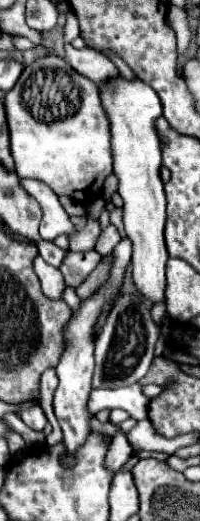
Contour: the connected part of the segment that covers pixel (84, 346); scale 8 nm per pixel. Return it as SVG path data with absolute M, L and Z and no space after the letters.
M123 237L119 241L119 247L115 247L113 257L113 269L111 269L111 277L109 281L87 301L81 303L79 313L73 313L69 325L67 325L67 349L57 365L57 377L59 377L59 387L55 391L55 415L57 421L63 429L63 445L65 445L65 455L63 455L63 467L71 467L75 465L75 453L81 445L85 445L87 437L93 433L93 427L89 425L91 413L87 409L87 401L89 401L89 393L91 393L91 375L93 375L93 343L95 343L95 321L101 313L101 307L105 301L113 299L123 283L125 277L125 269L131 261L131 251L133 251L133 243L129 237Z

